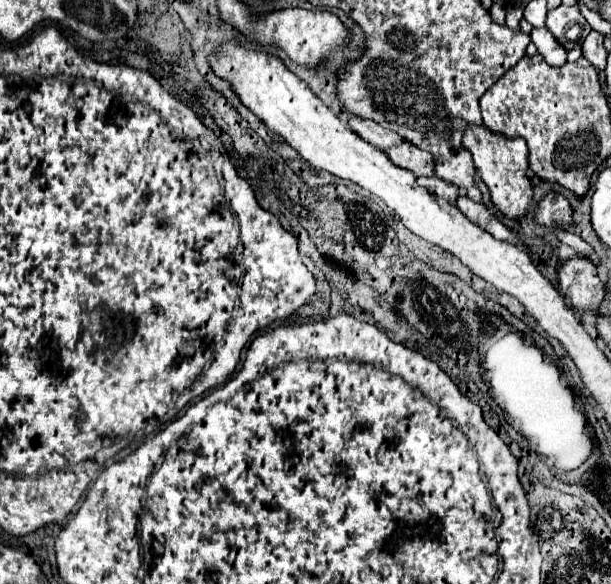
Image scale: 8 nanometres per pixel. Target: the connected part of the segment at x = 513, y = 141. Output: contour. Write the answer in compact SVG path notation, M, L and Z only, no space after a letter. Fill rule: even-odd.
M466 125L462 145L472 153L474 165L492 193L492 203L510 219L520 219L532 203L532 185L528 179L528 149L522 137L494 133L486 125Z

